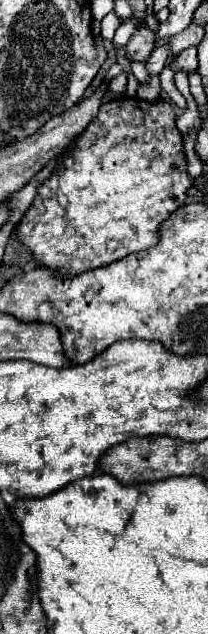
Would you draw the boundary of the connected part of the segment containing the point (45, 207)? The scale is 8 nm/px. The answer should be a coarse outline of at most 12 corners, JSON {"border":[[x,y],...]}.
{"border":[[114,99],[16,237],[74,277],[154,247],[192,179],[174,109]]}

